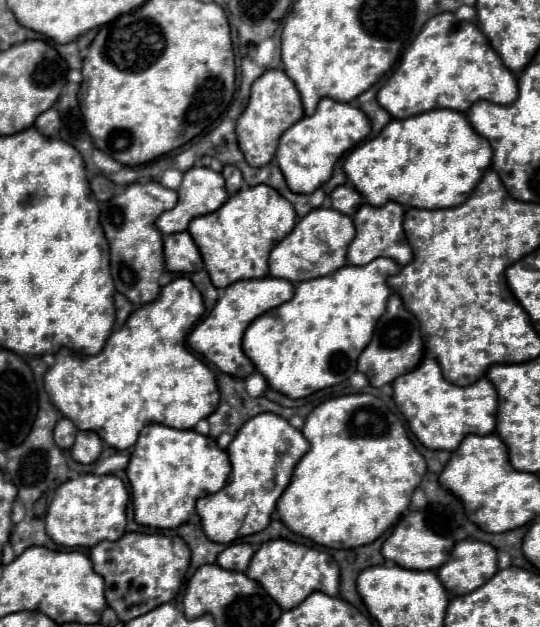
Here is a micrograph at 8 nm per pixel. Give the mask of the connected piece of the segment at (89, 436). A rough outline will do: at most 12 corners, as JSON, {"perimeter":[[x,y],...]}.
{"perimeter":[[78,431],[72,459],[94,463],[102,453],[102,439],[94,431]]}

